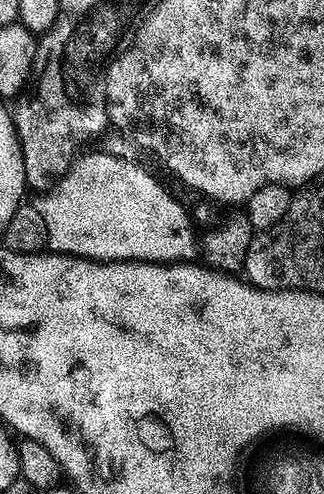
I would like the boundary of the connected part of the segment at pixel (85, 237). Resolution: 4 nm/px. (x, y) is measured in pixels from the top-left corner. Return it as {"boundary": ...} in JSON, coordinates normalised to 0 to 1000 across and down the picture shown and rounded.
{"boundary":[[[259,308],[219,330],[213,342],[185,358],[154,385],[120,403],[117,415],[130,445],[142,445],[142,498],[164,514],[225,514],[231,522],[275,522],[284,530],[586,530],[611,514],[611,474],[596,435],[583,419],[556,411],[559,403],[534,393],[515,374],[503,377],[463,346],[395,320],[367,320],[358,312],[272,312]]]}

